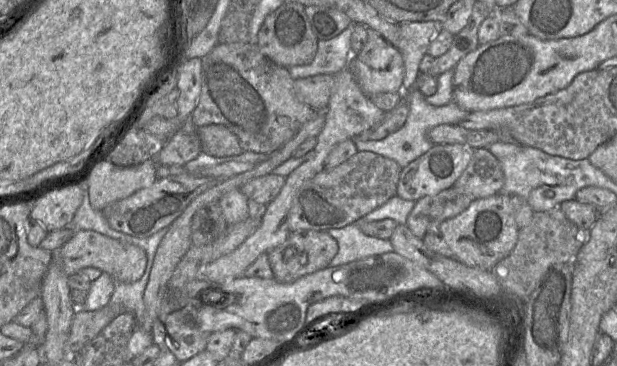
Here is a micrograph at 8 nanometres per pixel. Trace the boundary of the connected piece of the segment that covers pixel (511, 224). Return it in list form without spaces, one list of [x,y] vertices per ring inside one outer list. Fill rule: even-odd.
[[[498,193],[488,198],[473,200],[462,213],[431,228],[422,242],[436,254],[469,267],[491,270],[512,252],[517,243],[518,231],[510,196]]]

